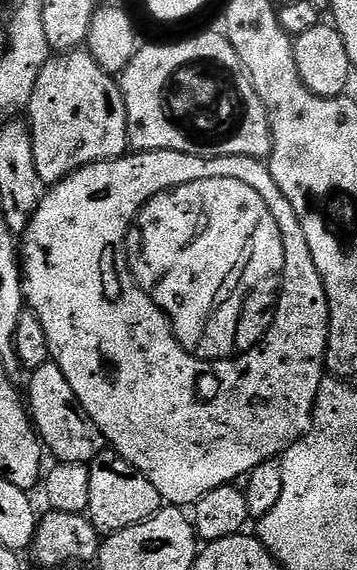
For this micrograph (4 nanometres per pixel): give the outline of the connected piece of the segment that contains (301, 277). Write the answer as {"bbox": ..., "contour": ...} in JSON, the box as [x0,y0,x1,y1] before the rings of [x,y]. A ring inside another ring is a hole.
{"bbox":[19,150,329,508],"contour":[[[143,150],[126,153],[124,158],[112,158],[106,162],[96,162],[90,166],[84,166],[74,174],[67,175],[63,181],[48,187],[42,193],[37,210],[29,217],[29,227],[25,229],[23,241],[25,241],[25,246],[23,242],[19,250],[21,290],[25,293],[28,309],[32,310],[35,316],[39,316],[39,324],[43,324],[43,332],[47,332],[50,359],[56,362],[57,367],[63,372],[63,376],[67,376],[67,384],[71,384],[75,396],[79,396],[79,404],[83,404],[87,416],[91,416],[91,420],[95,420],[106,443],[123,460],[127,460],[138,472],[147,476],[147,480],[151,480],[151,484],[155,484],[155,492],[159,492],[162,503],[182,508],[192,507],[203,496],[207,496],[207,492],[215,492],[215,488],[236,483],[237,477],[240,479],[242,476],[249,475],[259,464],[274,461],[290,446],[294,446],[313,425],[313,405],[319,388],[327,377],[325,369],[325,353],[329,339],[327,292],[323,288],[319,268],[315,268],[315,260],[311,260],[311,248],[307,248],[307,236],[303,236],[303,228],[295,216],[295,208],[291,208],[287,196],[283,196],[283,192],[279,192],[279,184],[275,184],[268,165],[262,159],[247,156],[204,158],[203,156],[187,156],[187,152]],[[212,178],[240,180],[243,184],[255,188],[255,192],[259,192],[259,196],[263,196],[263,204],[267,204],[267,208],[271,208],[271,216],[275,216],[275,224],[279,224],[285,253],[285,263],[281,273],[281,292],[277,295],[277,308],[273,312],[273,322],[269,326],[265,338],[247,353],[220,362],[204,362],[201,358],[194,358],[192,354],[184,350],[173,334],[173,325],[169,323],[169,317],[153,303],[153,297],[149,295],[148,290],[143,290],[137,285],[134,275],[127,265],[127,258],[125,262],[125,237],[128,234],[130,237],[131,227],[136,223],[137,214],[156,194],[162,194],[165,190],[174,190],[183,184],[191,184],[195,180],[211,180]]]}

